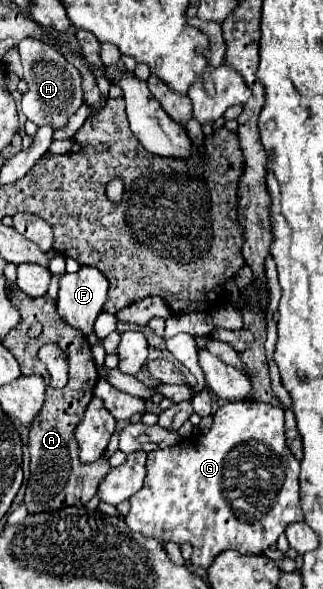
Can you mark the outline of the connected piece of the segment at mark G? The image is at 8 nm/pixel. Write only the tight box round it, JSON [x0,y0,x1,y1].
[124,401,304,569]

